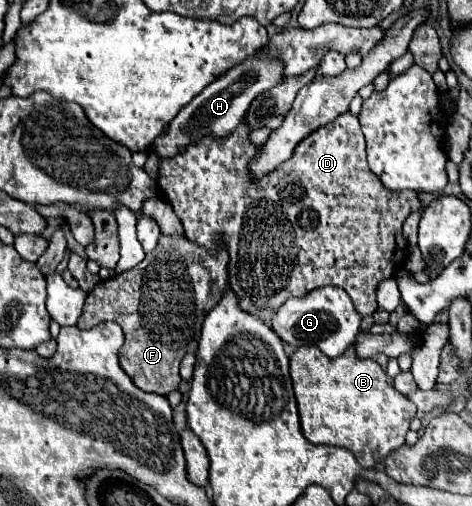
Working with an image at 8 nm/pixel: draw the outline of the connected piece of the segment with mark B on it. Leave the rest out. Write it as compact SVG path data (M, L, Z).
M300 347L290 357L290 375L302 431L310 443L346 447L365 469L373 468L380 455L404 445L416 405L392 387L374 359L358 359L352 347L336 359L326 357L318 347Z

